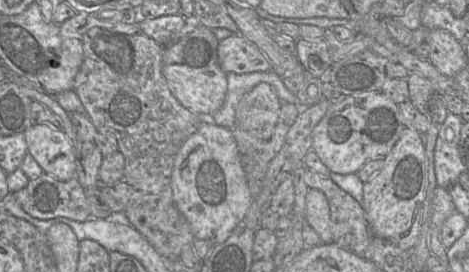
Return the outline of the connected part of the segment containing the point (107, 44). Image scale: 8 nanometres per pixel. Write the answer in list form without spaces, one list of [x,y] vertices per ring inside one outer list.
[[[94,27],[89,29],[81,36],[83,45],[83,61],[80,69],[75,77],[73,90],[78,95],[82,105],[84,106],[85,113],[96,127],[97,131],[102,134],[112,134],[118,142],[118,150],[124,155],[124,181],[126,181],[132,188],[145,192],[145,193],[158,193],[165,187],[170,186],[172,170],[176,155],[186,141],[186,139],[194,134],[202,124],[202,117],[191,110],[185,108],[170,91],[167,81],[162,74],[162,56],[164,47],[159,45],[155,40],[146,34],[139,32],[135,34],[124,34],[117,31],[110,31],[104,28]]]

